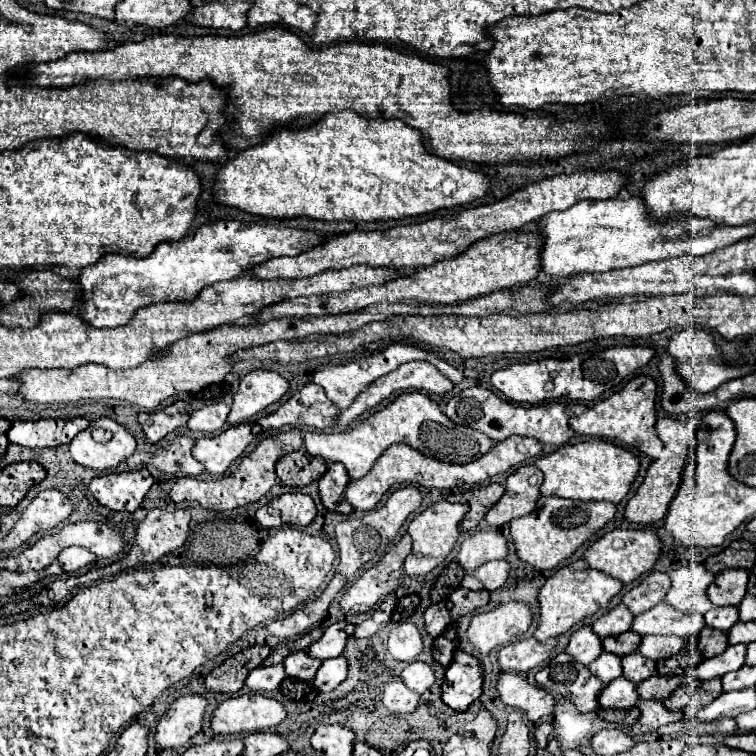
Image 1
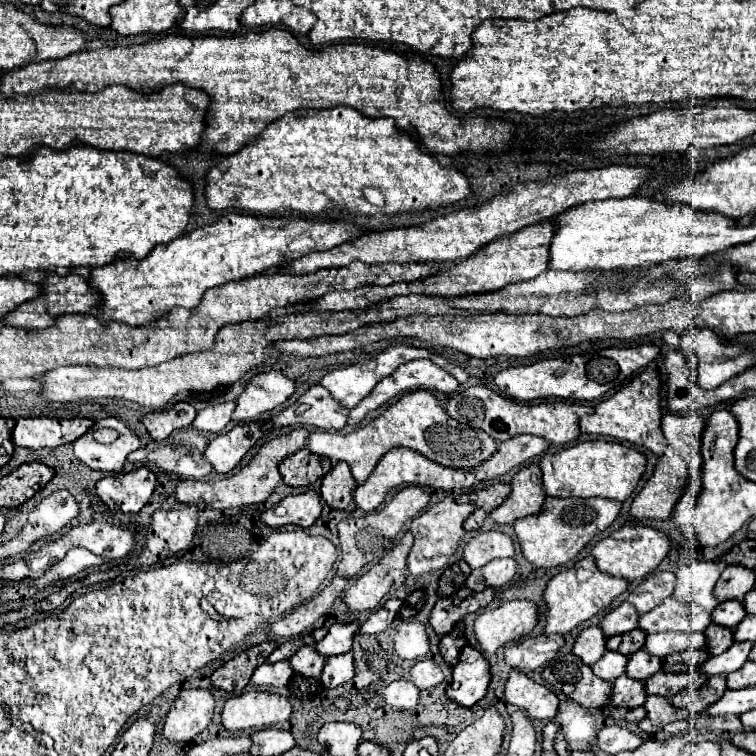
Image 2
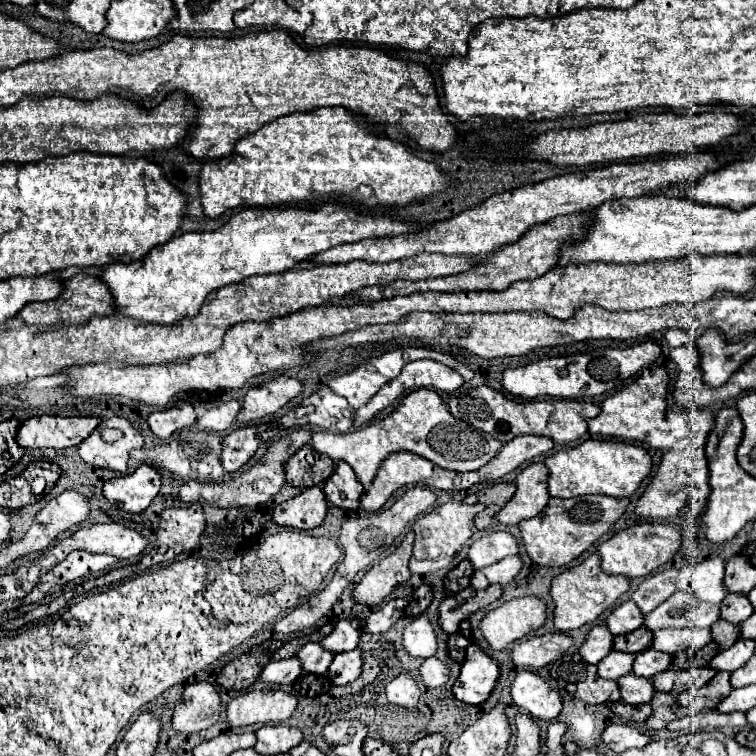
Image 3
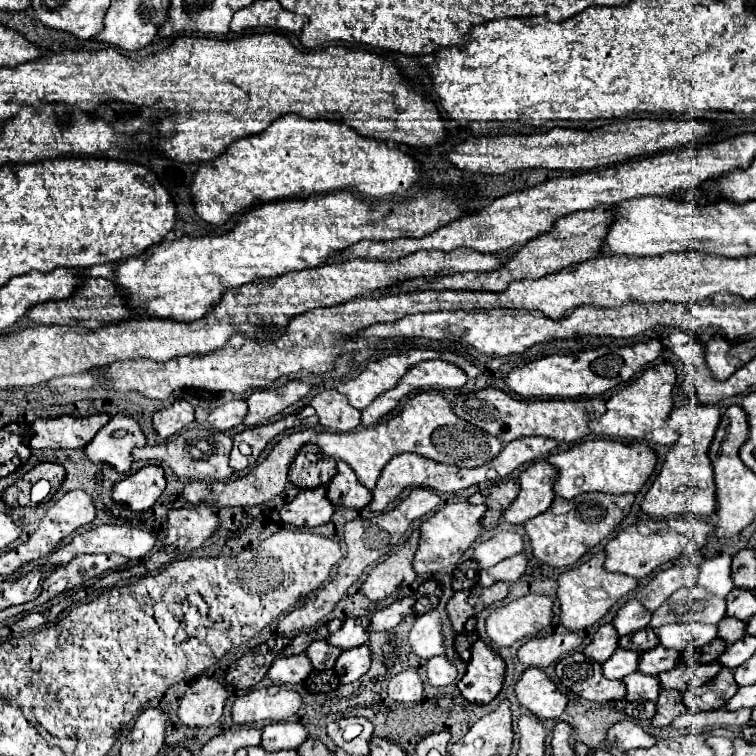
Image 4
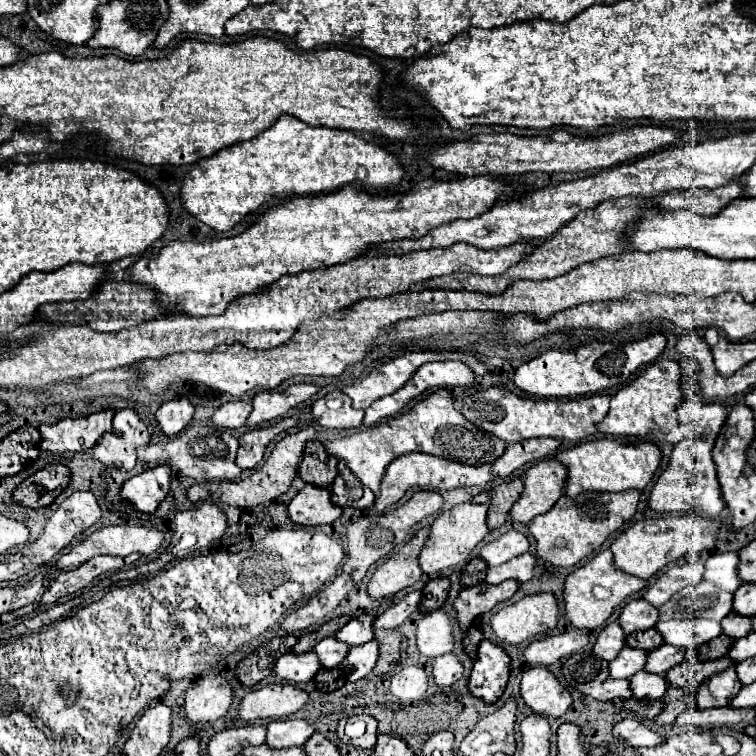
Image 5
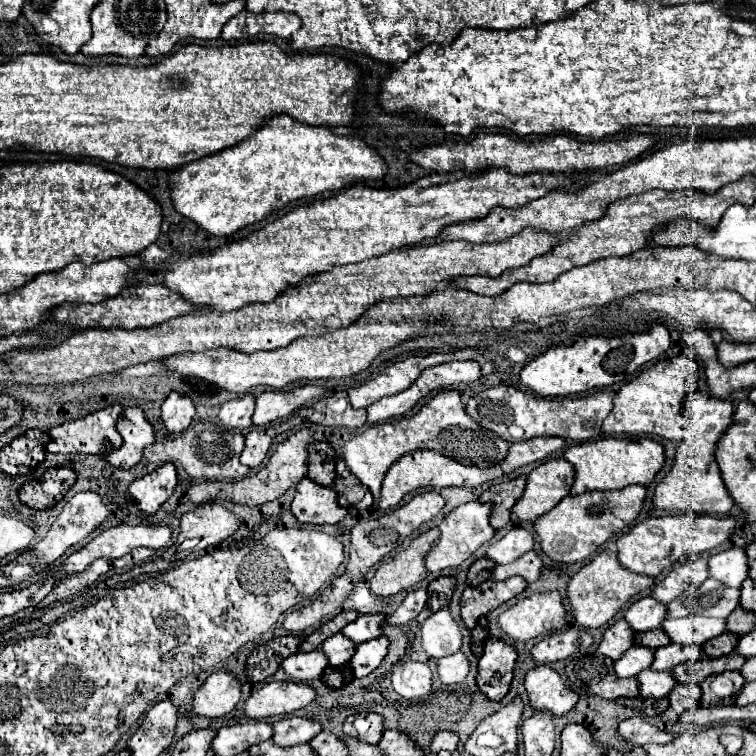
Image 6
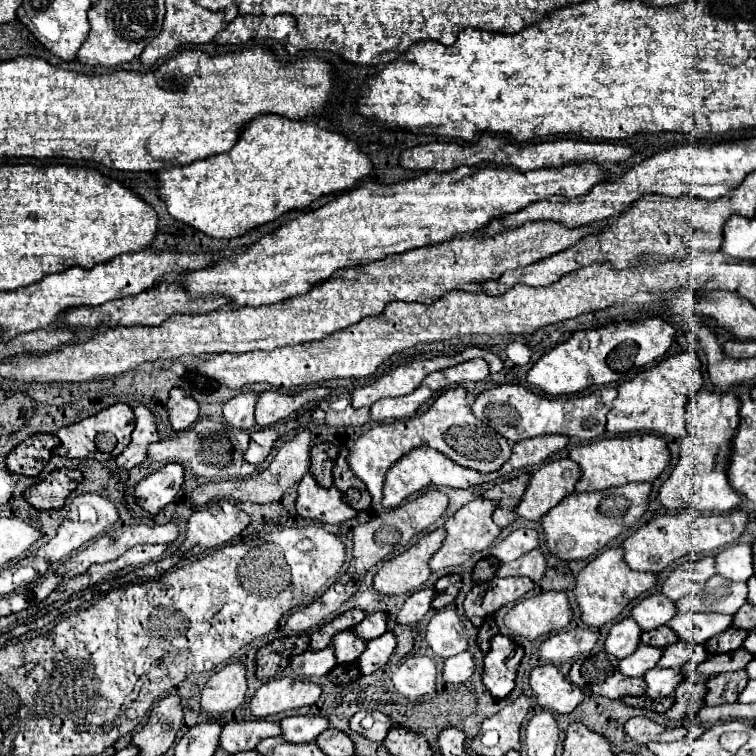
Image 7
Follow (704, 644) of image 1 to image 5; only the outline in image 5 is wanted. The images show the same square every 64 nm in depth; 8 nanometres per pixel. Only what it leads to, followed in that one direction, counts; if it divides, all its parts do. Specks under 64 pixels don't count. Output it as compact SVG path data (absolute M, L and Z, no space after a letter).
M730 612L724 620L722 620L722 630L726 636L738 640L742 636L746 636L752 630L752 620L746 616L740 616L736 612Z

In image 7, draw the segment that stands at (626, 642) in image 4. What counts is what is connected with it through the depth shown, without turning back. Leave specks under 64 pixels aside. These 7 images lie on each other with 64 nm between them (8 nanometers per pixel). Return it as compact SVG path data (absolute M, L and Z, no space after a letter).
M660 626L656 630L642 634L642 644L650 644L650 646L658 646L658 648L666 648L666 646L674 644L676 640L678 640L676 632L672 632L672 628L668 628L668 626Z

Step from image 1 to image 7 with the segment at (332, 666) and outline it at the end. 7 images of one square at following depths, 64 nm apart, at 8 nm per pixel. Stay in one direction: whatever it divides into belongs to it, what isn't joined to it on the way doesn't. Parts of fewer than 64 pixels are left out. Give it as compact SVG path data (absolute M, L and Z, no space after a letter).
M386 632L380 638L370 640L368 646L366 646L366 650L358 658L362 674L372 674L374 670L382 668L390 660L394 648L396 648L396 636L394 636L394 632Z

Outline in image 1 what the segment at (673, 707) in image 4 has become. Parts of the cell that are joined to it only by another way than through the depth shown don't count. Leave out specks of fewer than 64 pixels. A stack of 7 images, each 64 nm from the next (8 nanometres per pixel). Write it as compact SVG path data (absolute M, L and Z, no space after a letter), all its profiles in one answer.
M642 700L638 704L642 716L638 718L638 722L634 722L632 726L632 736L642 736L648 732L656 732L660 726L670 724L670 722L678 722L684 718L684 712L672 712L668 708L664 708L662 700Z

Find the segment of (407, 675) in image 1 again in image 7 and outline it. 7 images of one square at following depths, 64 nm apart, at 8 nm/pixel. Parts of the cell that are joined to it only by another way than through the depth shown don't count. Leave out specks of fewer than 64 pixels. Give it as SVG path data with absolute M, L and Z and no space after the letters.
M470 652L456 654L452 658L444 660L444 680L450 684L460 684L466 682L474 674L474 658Z

